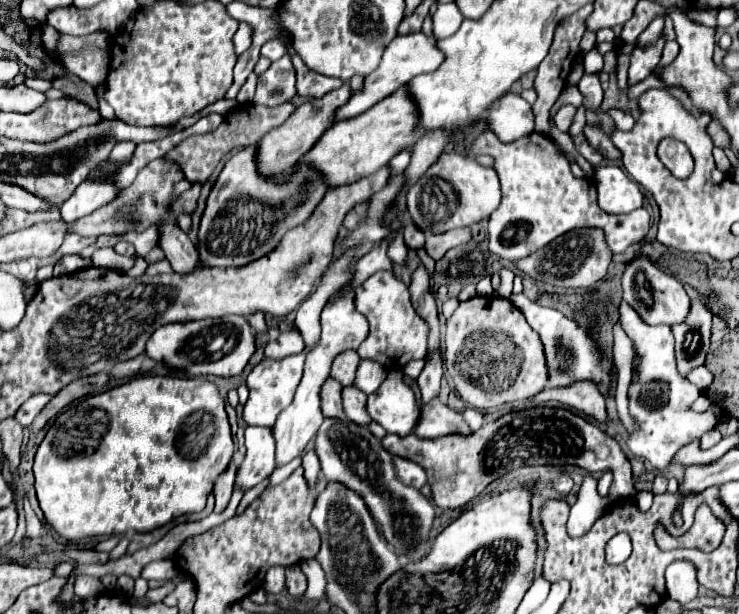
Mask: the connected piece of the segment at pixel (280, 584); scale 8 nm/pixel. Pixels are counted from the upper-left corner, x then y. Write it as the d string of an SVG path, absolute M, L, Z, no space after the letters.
M281 565L269 567L269 571L265 575L263 589L267 593L281 593L285 589L285 567L281 567Z

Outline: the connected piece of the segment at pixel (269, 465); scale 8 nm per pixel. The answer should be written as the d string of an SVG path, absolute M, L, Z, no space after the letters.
M247 427L245 447L247 453L241 467L237 469L237 481L235 481L235 485L243 493L265 481L275 469L275 441L271 429Z

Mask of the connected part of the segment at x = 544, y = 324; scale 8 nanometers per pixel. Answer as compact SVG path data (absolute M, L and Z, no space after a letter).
M525 293L511 295L511 303L527 317L529 325L539 331L543 345L545 345L545 355L547 355L547 367L549 367L549 385L547 387L557 387L557 385L567 385L571 381L595 381L601 383L601 393L609 391L609 369L611 365L601 359L597 353L593 341L587 335L589 323L577 323L567 319L561 311L541 307L533 299L529 299Z

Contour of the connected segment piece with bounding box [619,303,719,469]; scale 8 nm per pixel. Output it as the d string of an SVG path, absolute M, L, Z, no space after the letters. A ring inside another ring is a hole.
M621 303L619 307L621 325L629 339L633 341L639 353L639 375L635 383L629 387L629 411L639 423L639 431L631 433L629 449L633 455L647 459L655 469L665 469L671 457L693 439L701 437L707 429L717 425L719 414L711 406L703 413L691 413L689 405L699 397L699 389L695 389L689 379L679 375L675 367L675 337L671 335L668 325L641 325L639 313L629 307L629 303ZM715 411L715 413L714 413Z

